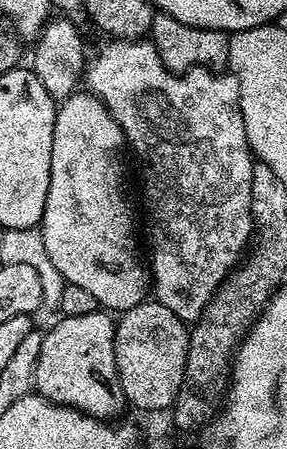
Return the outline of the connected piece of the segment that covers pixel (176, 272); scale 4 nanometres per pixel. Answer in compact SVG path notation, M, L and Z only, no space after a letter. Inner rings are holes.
M147 38L104 42L108 43L87 60L83 82L118 121L127 146L136 150L144 166L144 199L152 218L151 294L155 302L166 305L170 313L191 325L244 258L254 234L250 209L254 156L246 141L238 81L231 73L207 71L205 67L183 73L168 71Z

